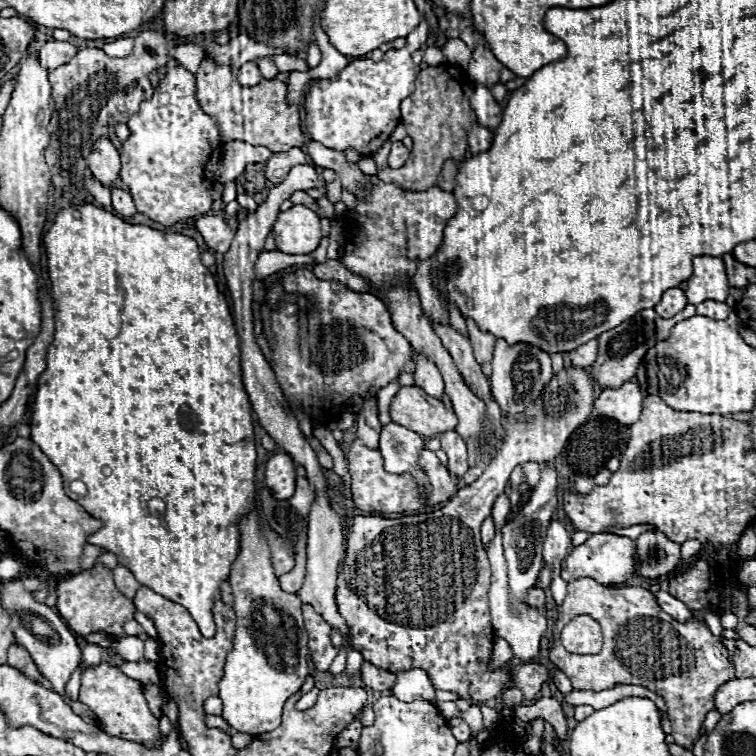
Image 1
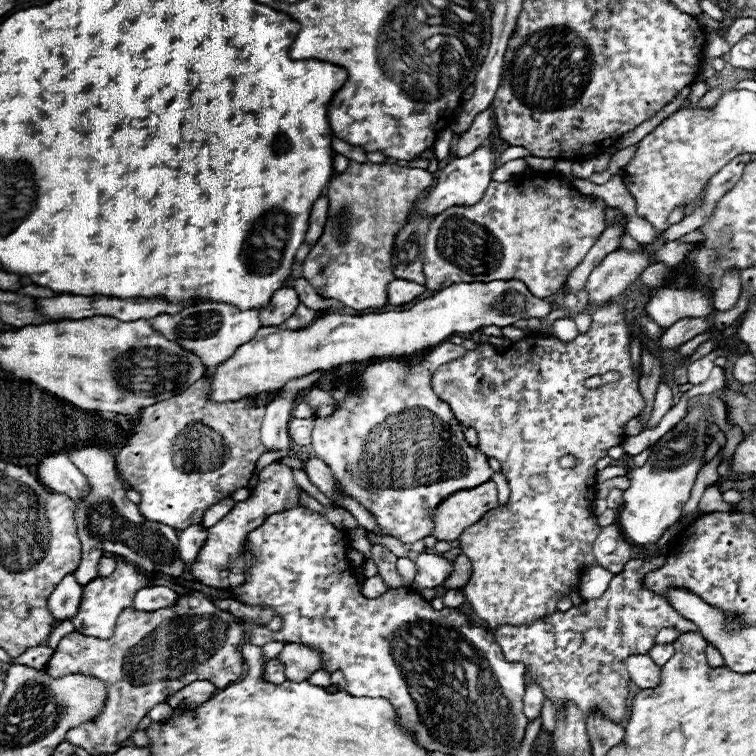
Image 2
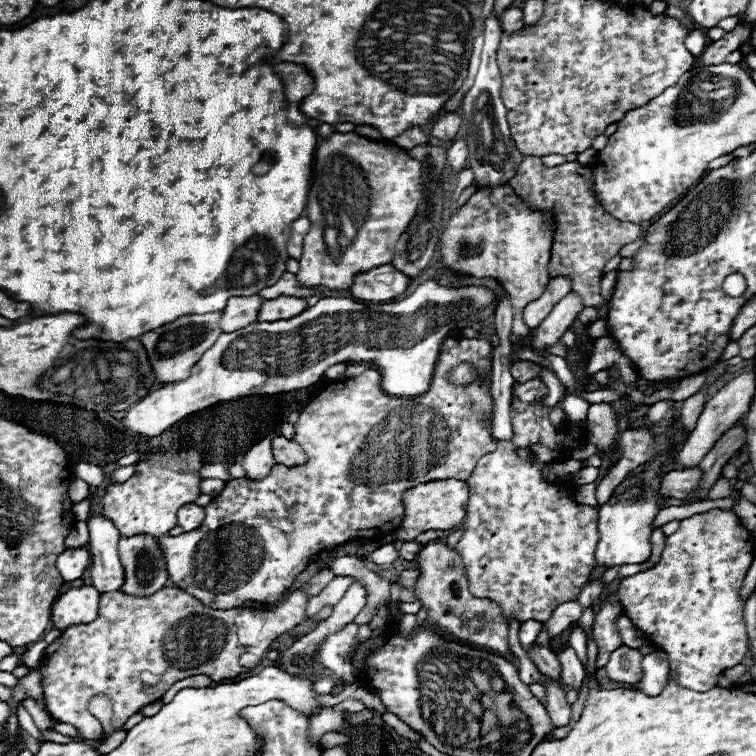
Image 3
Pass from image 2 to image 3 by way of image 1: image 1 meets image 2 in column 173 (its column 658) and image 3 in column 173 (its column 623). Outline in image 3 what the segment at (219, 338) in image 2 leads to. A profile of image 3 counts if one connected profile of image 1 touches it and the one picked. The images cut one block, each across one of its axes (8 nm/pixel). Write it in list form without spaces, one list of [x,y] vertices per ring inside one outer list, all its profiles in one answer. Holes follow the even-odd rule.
[[[220,312],[192,314],[192,316],[180,318],[176,322],[170,322],[170,324],[156,328],[156,330],[146,332],[140,338],[140,342],[144,342],[144,350],[148,354],[148,362],[152,366],[152,374],[154,374],[154,384],[168,386],[168,384],[176,384],[176,382],[188,378],[190,368],[204,356],[204,352],[222,334],[218,320],[220,320]]]

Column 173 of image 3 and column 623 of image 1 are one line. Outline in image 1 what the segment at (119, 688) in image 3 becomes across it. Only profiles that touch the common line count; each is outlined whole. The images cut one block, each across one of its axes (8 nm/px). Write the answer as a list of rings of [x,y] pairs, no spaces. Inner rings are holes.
[[[580,578],[570,582],[568,596],[562,604],[562,616],[558,618],[552,636],[554,636],[554,646],[550,648],[550,660],[570,678],[574,690],[606,690],[616,684],[636,684],[636,686],[646,686],[650,690],[658,690],[658,694],[662,694],[666,702],[666,710],[672,720],[674,742],[686,750],[690,750],[690,746],[700,738],[702,720],[714,708],[714,694],[718,686],[736,678],[730,652],[726,650],[726,646],[722,646],[722,640],[710,632],[706,622],[702,622],[698,616],[690,618],[688,622],[674,620],[670,614],[660,610],[650,590],[644,590],[640,586],[606,588],[594,582],[592,578]],[[580,614],[590,614],[604,628],[604,648],[594,656],[570,654],[564,650],[560,642],[560,630],[566,626],[566,622],[570,622],[574,616]]]

